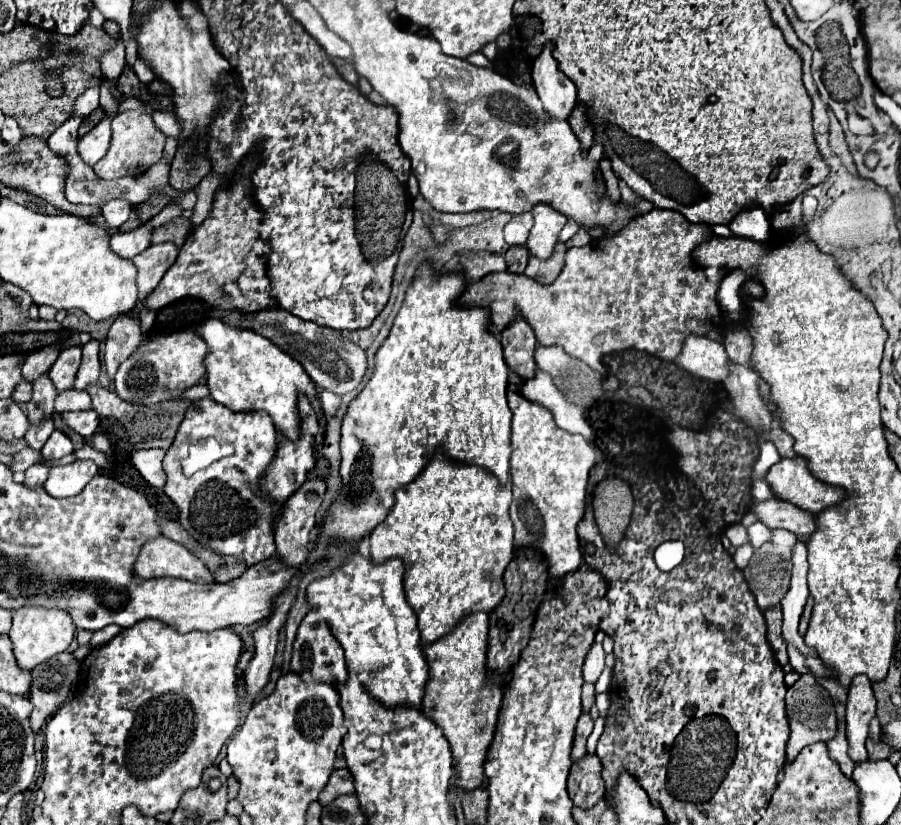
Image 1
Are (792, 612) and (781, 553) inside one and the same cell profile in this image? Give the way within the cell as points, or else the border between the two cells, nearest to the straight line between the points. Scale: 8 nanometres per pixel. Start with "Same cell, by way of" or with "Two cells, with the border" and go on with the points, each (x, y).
Two cells, with the border (780, 605), (784, 594), (788, 591), (789, 581), (791, 581), (793, 568), (792, 550), (793, 545), (796, 545), (797, 539)

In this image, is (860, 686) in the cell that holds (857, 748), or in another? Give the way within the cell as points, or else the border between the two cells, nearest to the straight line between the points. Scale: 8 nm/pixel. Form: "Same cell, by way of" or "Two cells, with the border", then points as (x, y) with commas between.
Same cell, by way of (850, 711)

